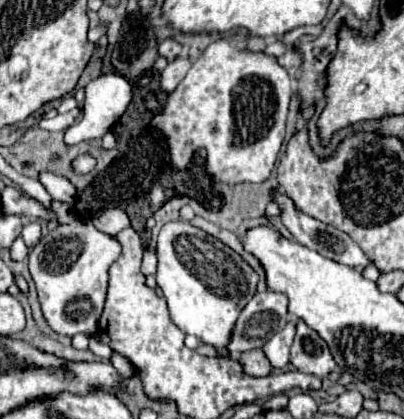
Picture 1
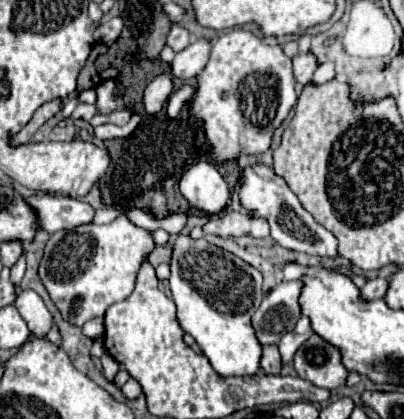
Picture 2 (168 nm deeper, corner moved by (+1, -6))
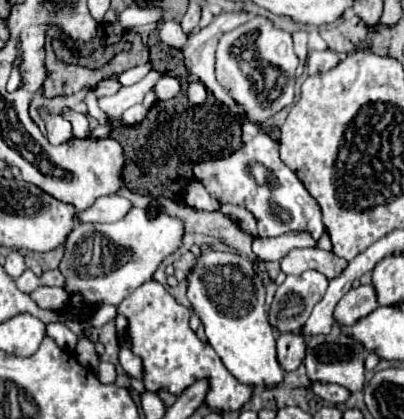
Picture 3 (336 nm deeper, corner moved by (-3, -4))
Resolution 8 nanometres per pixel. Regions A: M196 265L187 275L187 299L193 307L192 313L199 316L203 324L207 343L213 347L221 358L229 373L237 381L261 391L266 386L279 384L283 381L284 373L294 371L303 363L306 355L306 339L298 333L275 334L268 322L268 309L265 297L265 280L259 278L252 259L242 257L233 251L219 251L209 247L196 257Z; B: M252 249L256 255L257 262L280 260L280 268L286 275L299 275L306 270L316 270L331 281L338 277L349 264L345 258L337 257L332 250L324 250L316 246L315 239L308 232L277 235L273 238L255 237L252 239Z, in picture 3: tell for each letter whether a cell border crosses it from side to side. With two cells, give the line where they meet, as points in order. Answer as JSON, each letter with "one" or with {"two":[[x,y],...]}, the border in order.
{"A":{"two":[[276,334],[276,360],[284,372]]},"B":{"two":[[315,245],[291,249],[280,260]]}}

